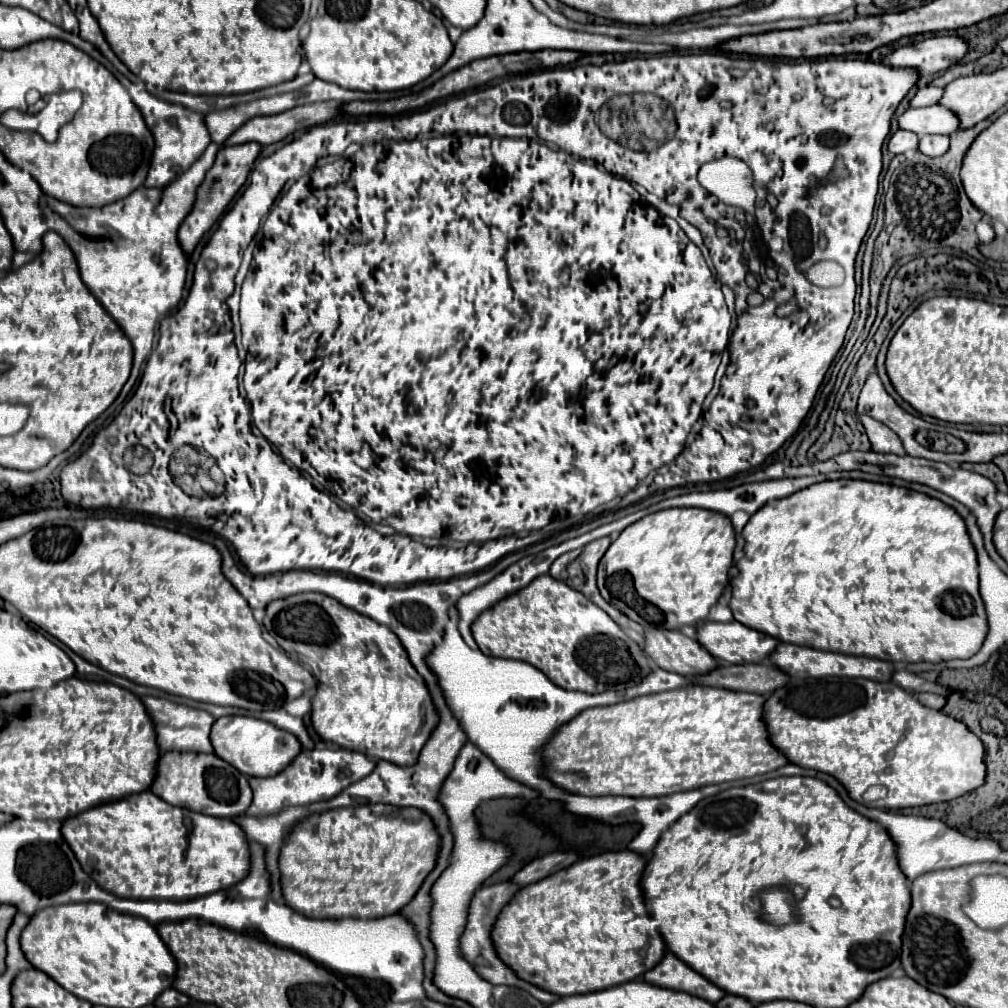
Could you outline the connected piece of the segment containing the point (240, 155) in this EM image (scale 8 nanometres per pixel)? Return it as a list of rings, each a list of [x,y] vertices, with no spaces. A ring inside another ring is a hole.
[[[244,142],[244,144],[236,144],[236,146],[222,146],[222,150],[216,156],[214,166],[208,170],[202,186],[196,192],[196,204],[194,210],[188,214],[188,218],[182,222],[180,232],[178,232],[178,240],[182,244],[182,248],[186,250],[186,254],[190,256],[194,246],[200,242],[202,234],[208,232],[214,222],[222,216],[222,212],[226,210],[226,206],[230,204],[230,200],[234,198],[234,194],[240,190],[240,186],[246,182],[254,160],[258,158],[262,146],[258,142]]]

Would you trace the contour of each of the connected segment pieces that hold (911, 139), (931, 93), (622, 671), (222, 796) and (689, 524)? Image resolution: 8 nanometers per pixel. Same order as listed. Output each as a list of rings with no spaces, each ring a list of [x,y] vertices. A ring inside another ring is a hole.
[[[898,130],[890,142],[888,142],[888,150],[892,154],[904,154],[908,150],[916,150],[918,148],[918,134],[912,134],[910,130]]]
[[[924,86],[916,92],[914,100],[910,102],[910,106],[930,106],[930,104],[938,104],[938,98],[942,98],[944,90],[938,86]]]
[[[536,578],[528,590],[498,602],[472,626],[472,636],[486,656],[514,658],[542,670],[554,684],[578,692],[620,692],[640,684],[650,672],[644,648],[578,590],[550,578]]]
[[[162,752],[152,792],[170,804],[218,818],[242,816],[252,802],[252,790],[246,774],[218,756],[198,752]]]
[[[668,508],[668,510],[660,510],[660,512],[654,512],[654,514],[648,514],[644,516],[642,520],[630,524],[608,548],[608,552],[604,554],[604,558],[600,560],[600,566],[598,566],[598,590],[602,594],[602,598],[606,602],[610,602],[614,608],[618,608],[620,612],[624,612],[628,618],[640,622],[640,624],[654,624],[658,628],[666,628],[666,630],[680,630],[682,626],[700,626],[698,622],[704,622],[710,614],[710,610],[718,604],[724,588],[730,584],[730,578],[728,578],[728,570],[732,566],[732,556],[734,556],[734,548],[736,548],[736,532],[734,532],[734,526],[730,522],[728,516],[720,514],[720,512],[712,512],[712,510],[702,510],[702,508]],[[636,590],[636,594],[654,604],[654,606],[638,606],[638,602],[628,602],[628,592]]]

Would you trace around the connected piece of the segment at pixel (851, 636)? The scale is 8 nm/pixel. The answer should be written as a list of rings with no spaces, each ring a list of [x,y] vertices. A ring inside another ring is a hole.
[[[826,480],[814,486],[808,486],[804,490],[798,490],[798,494],[792,494],[790,498],[780,498],[774,502],[768,502],[758,514],[752,514],[748,524],[742,530],[742,536],[746,540],[746,556],[736,562],[738,576],[732,580],[732,600],[730,610],[734,618],[748,628],[760,630],[764,634],[770,634],[778,638],[780,642],[810,646],[818,650],[830,650],[840,654],[854,654],[854,656],[868,656],[878,660],[890,660],[890,662],[942,662],[942,660],[954,660],[954,658],[970,658],[974,656],[988,634],[988,620],[984,602],[980,596],[978,586],[978,554],[972,546],[970,534],[966,530],[966,524],[962,516],[946,506],[944,502],[930,498],[926,494],[892,486],[892,484],[880,484],[880,482],[868,482],[868,480]]]

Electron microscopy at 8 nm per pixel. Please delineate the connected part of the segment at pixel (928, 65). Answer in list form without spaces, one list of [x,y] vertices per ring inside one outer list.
[[[956,34],[932,36],[922,42],[898,48],[888,56],[888,62],[892,66],[918,66],[920,74],[926,74],[926,72],[948,70],[968,52],[970,44]]]

